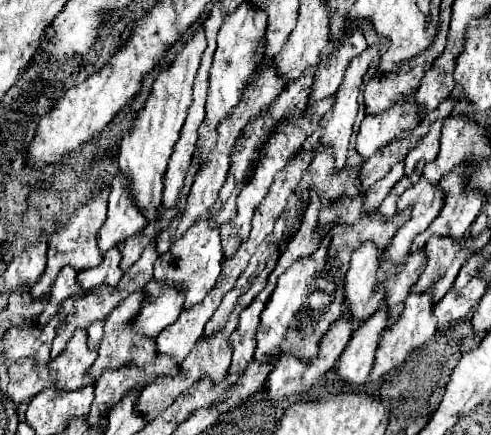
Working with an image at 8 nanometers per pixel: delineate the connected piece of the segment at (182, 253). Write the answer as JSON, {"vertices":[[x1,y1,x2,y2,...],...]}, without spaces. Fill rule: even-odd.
{"vertices":[[246,183,234,187,232,195,224,203,224,207,218,211,218,215,212,217,212,213,206,211,206,215,202,215,202,219,198,219,198,223,194,223,194,227,190,227,190,231,186,231,186,235,182,235,182,239,178,239,178,243,174,243,174,247,170,247,170,251,160,255,154,263,154,279,166,279,168,285,178,285,186,291,184,307,192,307,192,305,200,303,206,297,206,293,214,287,216,277,220,275,220,263,224,257,222,243,220,243,222,241,220,239,220,225,234,219,236,197,244,185],[210,221,214,221,214,225,210,225]]}

